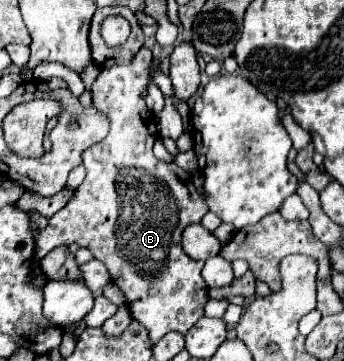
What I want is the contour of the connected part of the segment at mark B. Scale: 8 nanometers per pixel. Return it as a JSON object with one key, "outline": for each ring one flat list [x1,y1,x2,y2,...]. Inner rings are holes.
{"outline":[[141,48,137,58,131,64,105,68,95,80,93,104,103,114,109,116,111,132,103,142,83,152,87,178,77,188,75,198,65,208,61,208,55,216,51,216,47,228,39,232,35,240,33,258,41,260,45,258,45,254,49,254,57,246,79,244,79,246,89,248,93,256,107,266,113,282,125,294,127,306,133,318,139,320,149,330,149,338,155,344,171,330,187,334,187,330,203,316,203,306,207,302,207,286,201,278,203,262,191,260,183,252,181,232,185,230,187,224,201,222,201,218,209,212,209,208,207,206,203,208,205,202,195,190,189,172,181,170,183,176,179,178,177,166,171,166,171,168,165,168,165,180,159,172,159,160,153,154,153,144,157,140,156,119,145,106,145,92,149,84,149,70,147,70,149,64,151,64,151,52,147,48]]}

